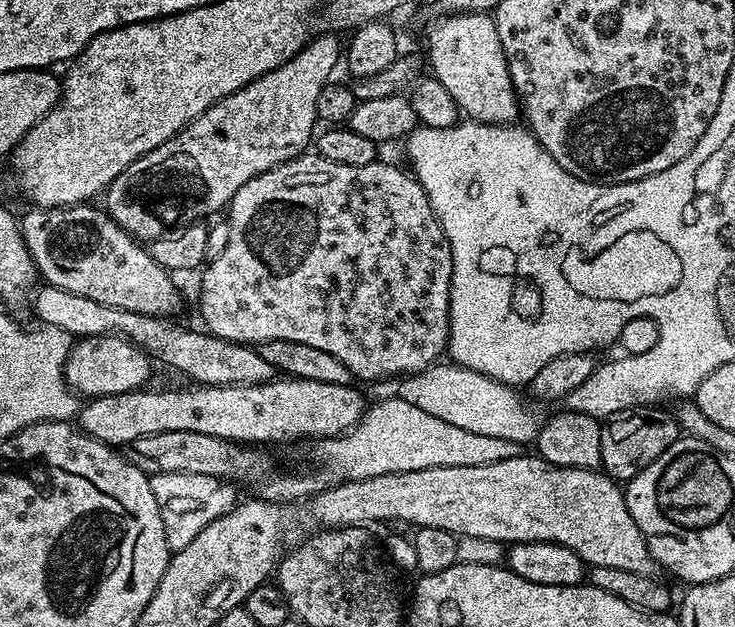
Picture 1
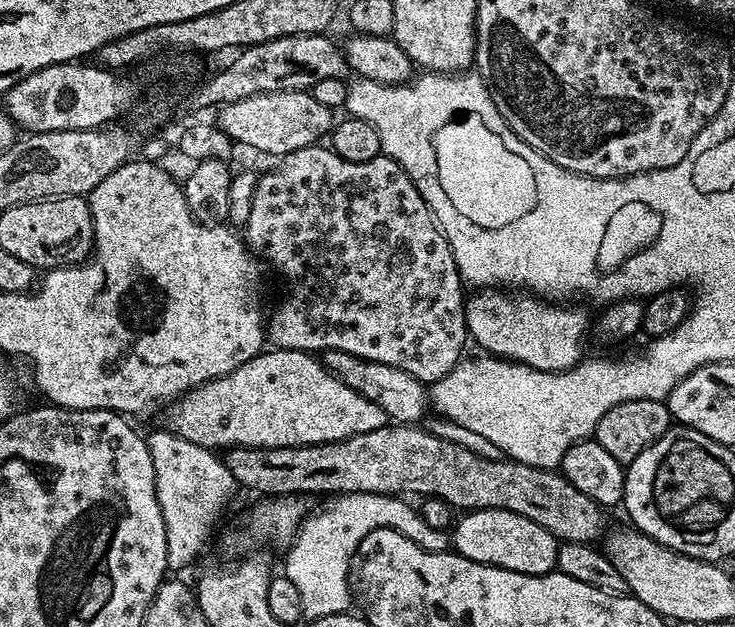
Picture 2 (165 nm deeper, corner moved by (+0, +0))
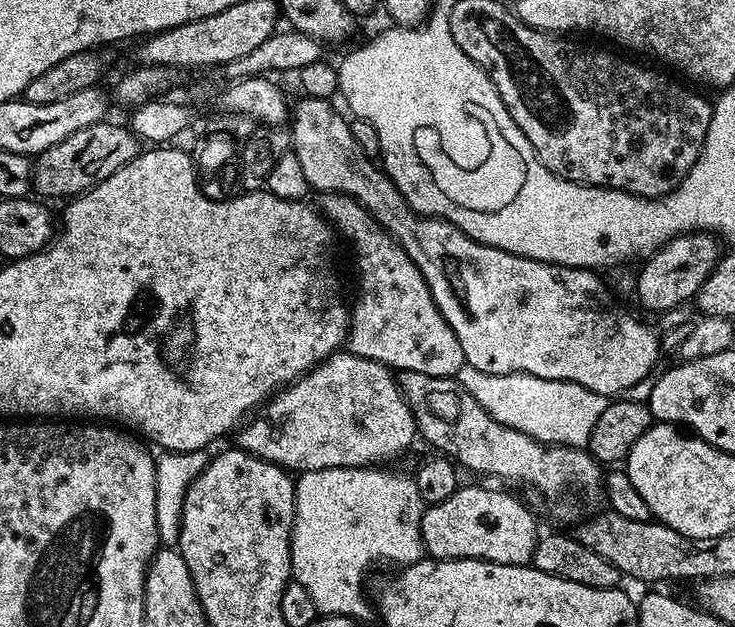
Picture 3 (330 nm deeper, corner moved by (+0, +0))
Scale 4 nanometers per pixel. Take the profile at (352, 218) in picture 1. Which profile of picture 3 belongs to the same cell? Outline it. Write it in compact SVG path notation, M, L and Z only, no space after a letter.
M326 192L319 199L319 211L339 235L341 232L348 239L348 244L352 247L352 256L356 259L356 301L351 301L350 304L347 351L400 372L455 377L465 364L462 346L458 346L454 330L450 330L446 318L442 318L426 286L426 278L422 278L410 254L403 252L392 233L386 231L354 198L337 192Z

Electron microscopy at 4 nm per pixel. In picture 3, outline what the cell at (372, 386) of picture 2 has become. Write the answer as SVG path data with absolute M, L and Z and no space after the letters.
M400 372L398 383L412 411L419 439L424 439L432 450L447 456L461 469L469 468L480 476L497 476L500 480L533 488L544 499L549 518L560 524L574 526L601 511L606 500L605 473L591 452L561 444L544 444L503 425L451 376Z

